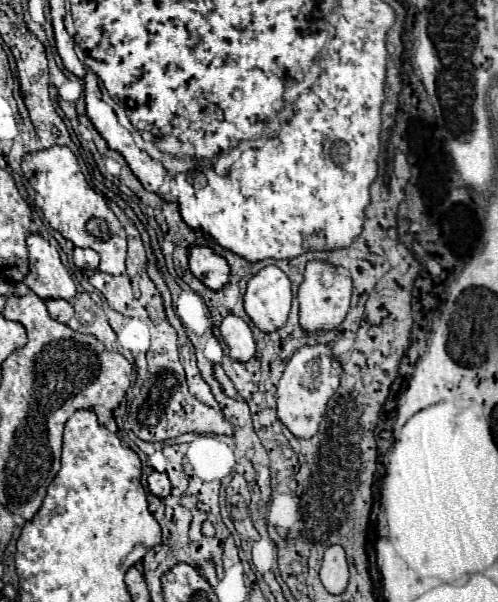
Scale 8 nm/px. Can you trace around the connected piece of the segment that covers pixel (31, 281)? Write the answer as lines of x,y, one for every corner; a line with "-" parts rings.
30,234
26,238
28,246
28,274
24,284
34,290
42,300
64,298
72,300
76,296
76,284
64,268
58,250
40,234

